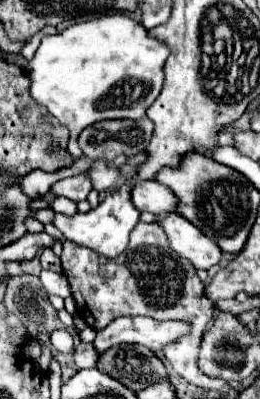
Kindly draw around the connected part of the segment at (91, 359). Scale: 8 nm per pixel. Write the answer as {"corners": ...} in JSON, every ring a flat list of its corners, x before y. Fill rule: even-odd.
{"corners":[[81,342,77,348,75,348,75,362,81,368,93,368,97,364,97,350,93,350,93,342]]}

